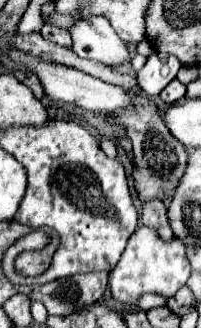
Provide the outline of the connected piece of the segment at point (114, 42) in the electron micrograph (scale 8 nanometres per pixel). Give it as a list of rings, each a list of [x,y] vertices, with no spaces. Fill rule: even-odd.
[[[91,16],[89,20],[75,22],[71,36],[73,52],[81,58],[97,60],[111,68],[129,62],[127,42],[115,34],[103,16]]]

